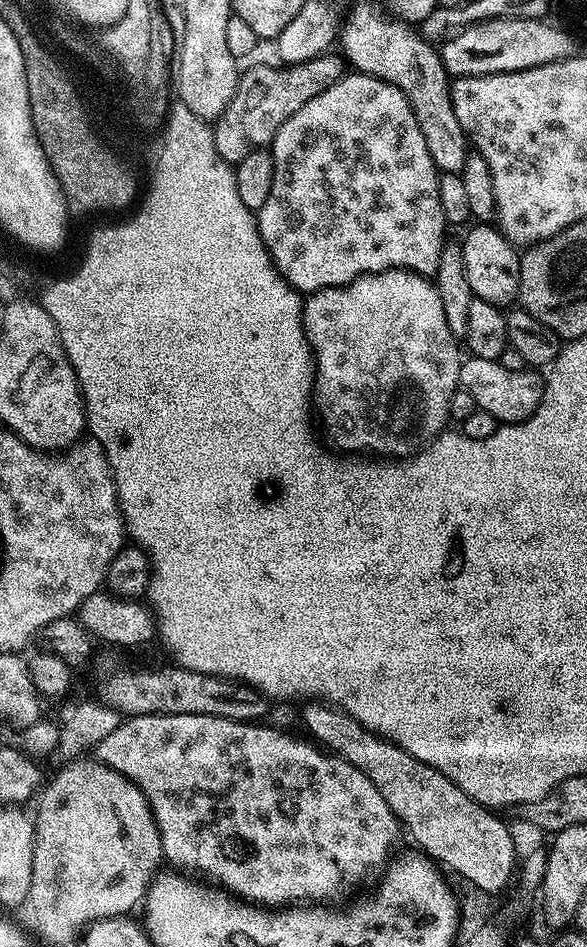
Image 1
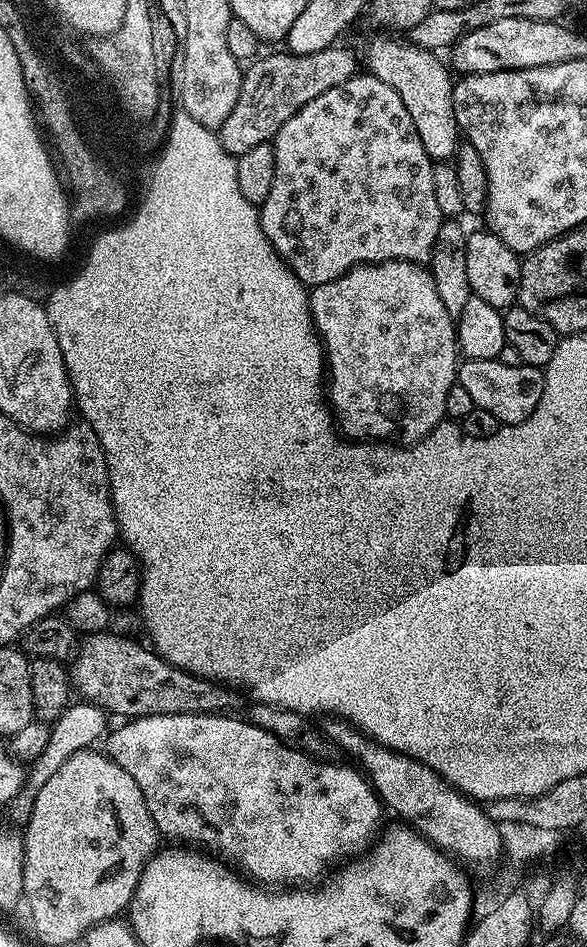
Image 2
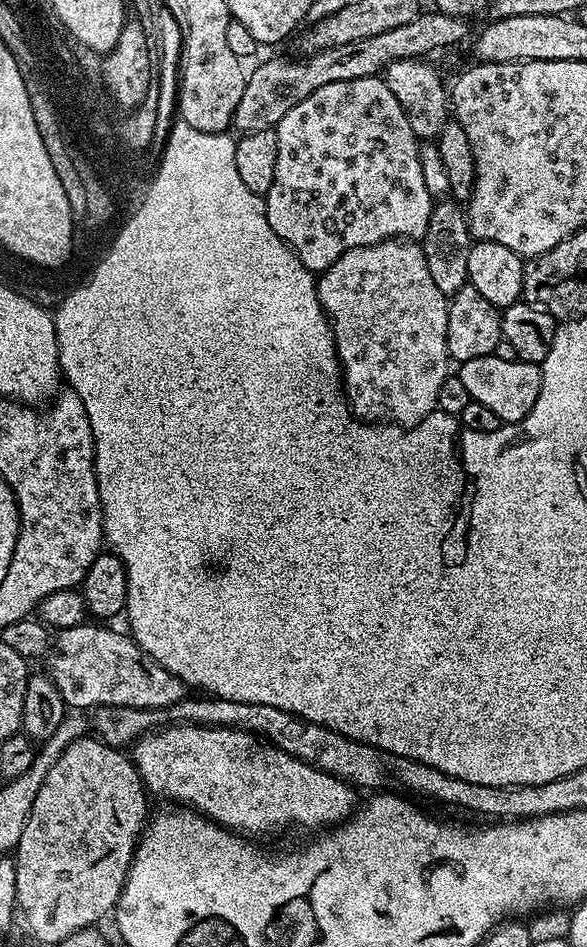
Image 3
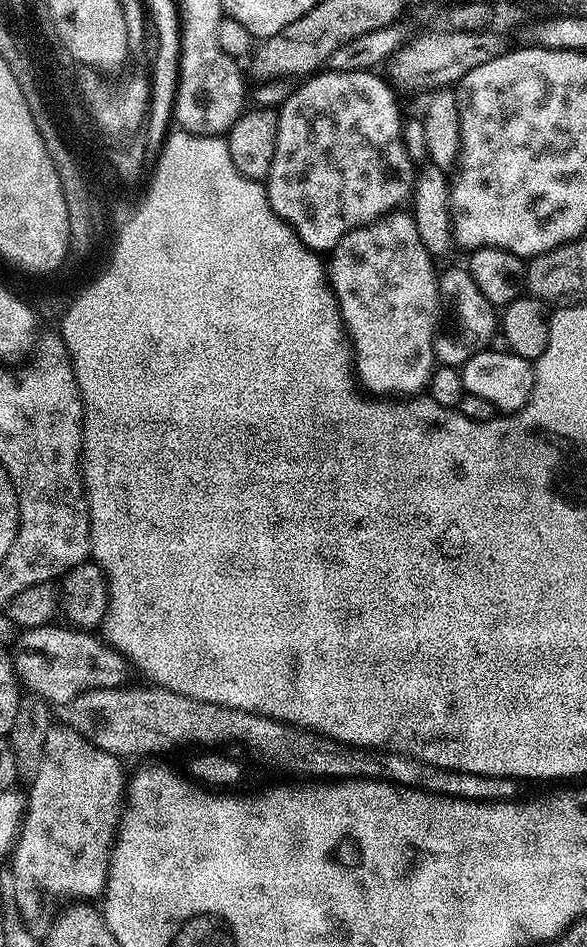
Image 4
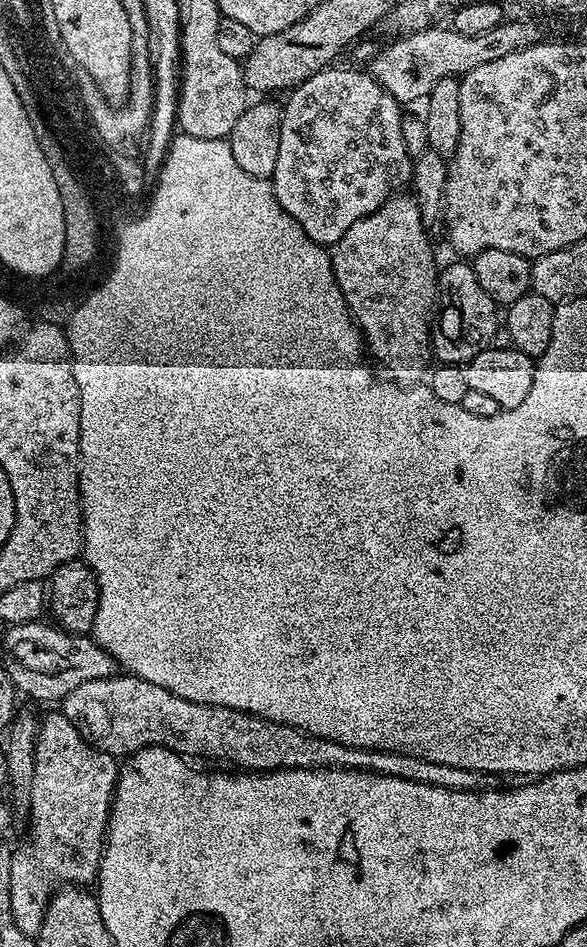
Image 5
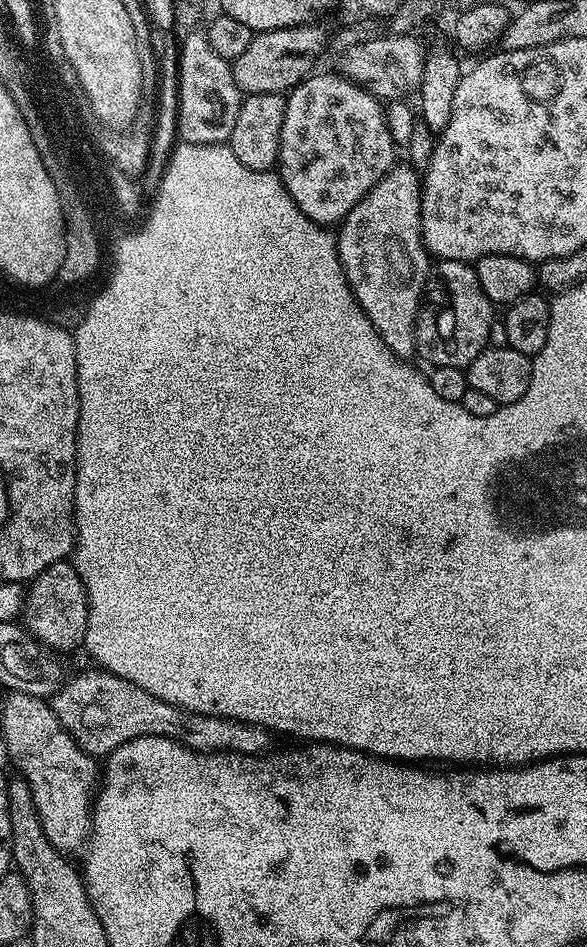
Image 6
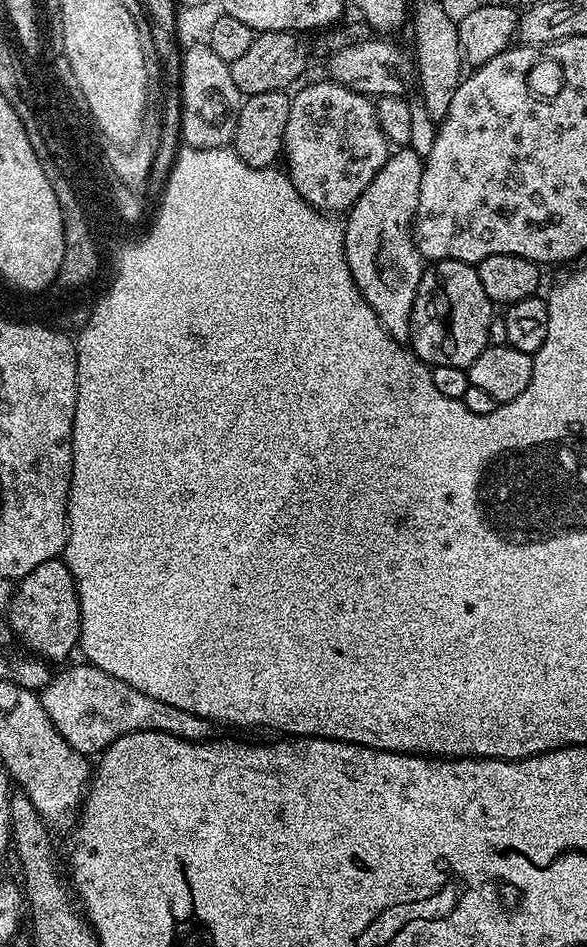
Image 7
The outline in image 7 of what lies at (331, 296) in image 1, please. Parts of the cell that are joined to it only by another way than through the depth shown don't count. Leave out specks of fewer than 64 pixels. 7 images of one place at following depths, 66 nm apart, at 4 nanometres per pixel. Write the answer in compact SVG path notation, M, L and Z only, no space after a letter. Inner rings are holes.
M400 146L389 155L388 160L378 170L377 176L366 186L347 213L344 225L344 261L348 263L350 274L362 294L364 303L375 311L376 317L394 340L407 341L412 335L412 307L418 294L418 282L422 278L426 261L420 255L417 241L414 239L414 221L420 206L420 187L424 161L412 148Z

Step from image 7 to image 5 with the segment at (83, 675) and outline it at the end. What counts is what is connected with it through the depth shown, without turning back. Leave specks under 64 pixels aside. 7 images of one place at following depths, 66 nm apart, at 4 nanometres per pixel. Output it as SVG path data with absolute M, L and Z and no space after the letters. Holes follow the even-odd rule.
M131 674L84 682L78 690L70 690L70 694L64 697L62 711L86 743L99 752L117 758L127 758L150 746L162 746L179 752L185 758L209 756L212 760L233 760L241 764L244 770L357 768L363 772L406 778L410 782L422 782L446 790L475 792L481 787L481 773L474 770L442 766L442 762L430 762L397 752L372 752L369 748L342 746L249 712L178 698L178 694L170 694L170 690L162 690L162 686L154 686L141 676Z

